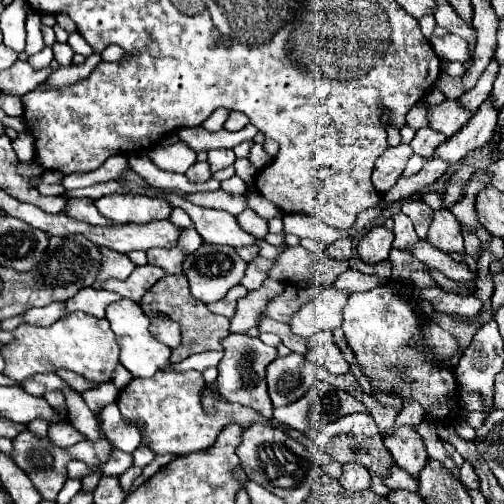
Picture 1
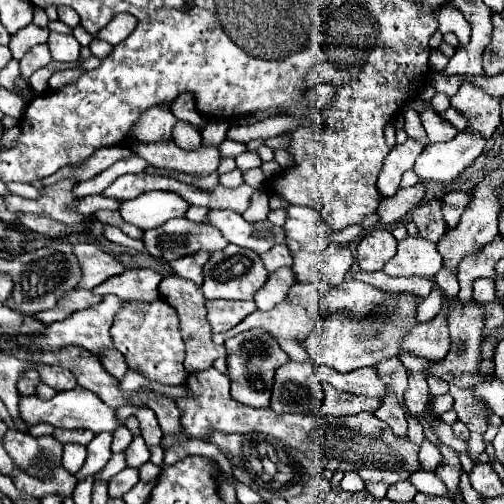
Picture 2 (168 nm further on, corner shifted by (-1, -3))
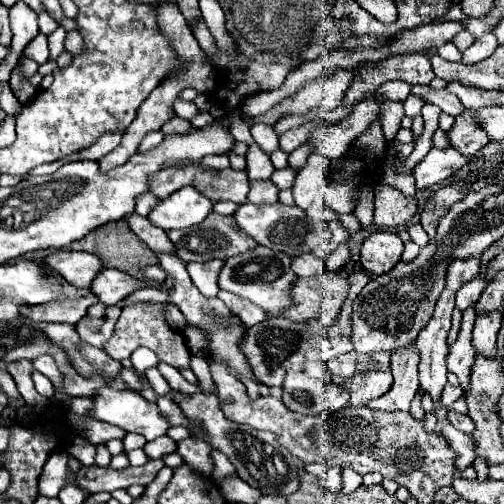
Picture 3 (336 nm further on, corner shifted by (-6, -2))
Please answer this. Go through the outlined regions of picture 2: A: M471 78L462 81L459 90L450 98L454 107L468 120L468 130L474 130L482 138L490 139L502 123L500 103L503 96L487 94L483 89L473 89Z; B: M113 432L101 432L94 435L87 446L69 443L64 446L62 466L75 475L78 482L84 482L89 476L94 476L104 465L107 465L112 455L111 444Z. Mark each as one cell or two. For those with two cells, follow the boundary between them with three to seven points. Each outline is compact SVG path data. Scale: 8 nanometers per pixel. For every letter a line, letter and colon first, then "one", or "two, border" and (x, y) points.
A: one
B: two, border (86, 446), (85, 460), (74, 474)

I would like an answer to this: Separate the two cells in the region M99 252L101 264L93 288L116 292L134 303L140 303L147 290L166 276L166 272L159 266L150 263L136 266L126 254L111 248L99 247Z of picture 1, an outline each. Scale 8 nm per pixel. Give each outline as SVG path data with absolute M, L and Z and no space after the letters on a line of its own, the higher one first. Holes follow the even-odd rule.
M99 247L99 252L101 254L101 264L99 264L98 275L96 275L95 281L92 284L93 288L103 288L102 283L105 283L110 278L126 280L136 269L136 264L126 254L106 247Z
M146 263L145 265L136 266L136 269L126 280L110 278L102 283L102 287L108 291L116 292L122 298L133 300L134 303L140 303L147 290L164 276L166 276L166 272L162 268Z

